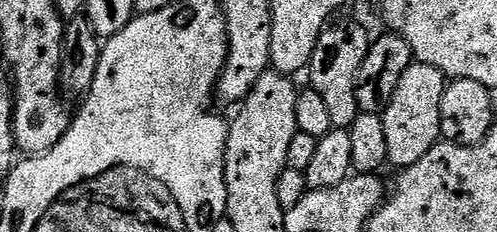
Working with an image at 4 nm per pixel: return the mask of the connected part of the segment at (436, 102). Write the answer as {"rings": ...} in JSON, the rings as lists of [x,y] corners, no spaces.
{"rings":[[[414,61],[409,65],[408,68],[404,71],[404,75],[400,75],[400,81],[396,83],[396,89],[392,91],[392,95],[390,96],[390,102],[386,105],[386,108],[382,110],[380,114],[380,118],[382,121],[382,127],[384,129],[384,143],[386,144],[386,160],[392,166],[395,165],[395,170],[401,171],[403,169],[407,169],[408,167],[412,167],[412,163],[416,163],[420,158],[423,157],[429,149],[434,148],[435,145],[439,144],[440,141],[440,112],[441,112],[441,99],[442,99],[442,91],[444,88],[444,78],[440,71],[436,71],[434,67],[431,65],[425,65],[423,61]]]}

